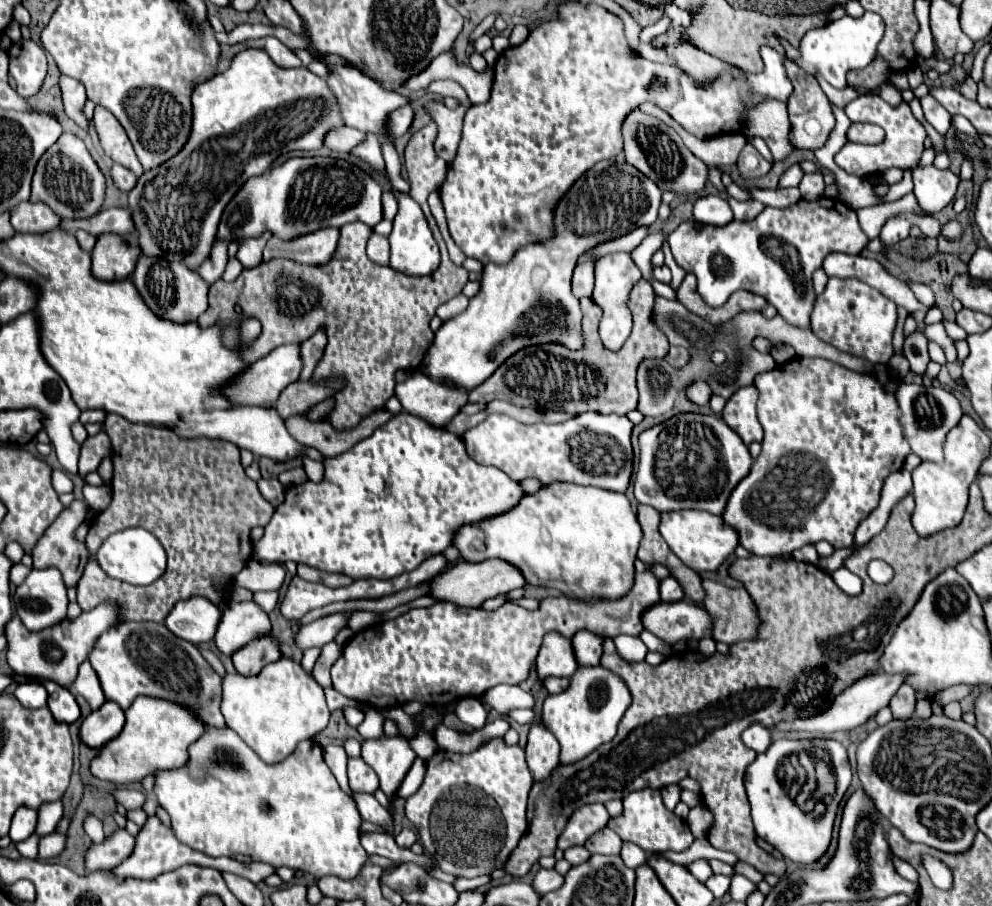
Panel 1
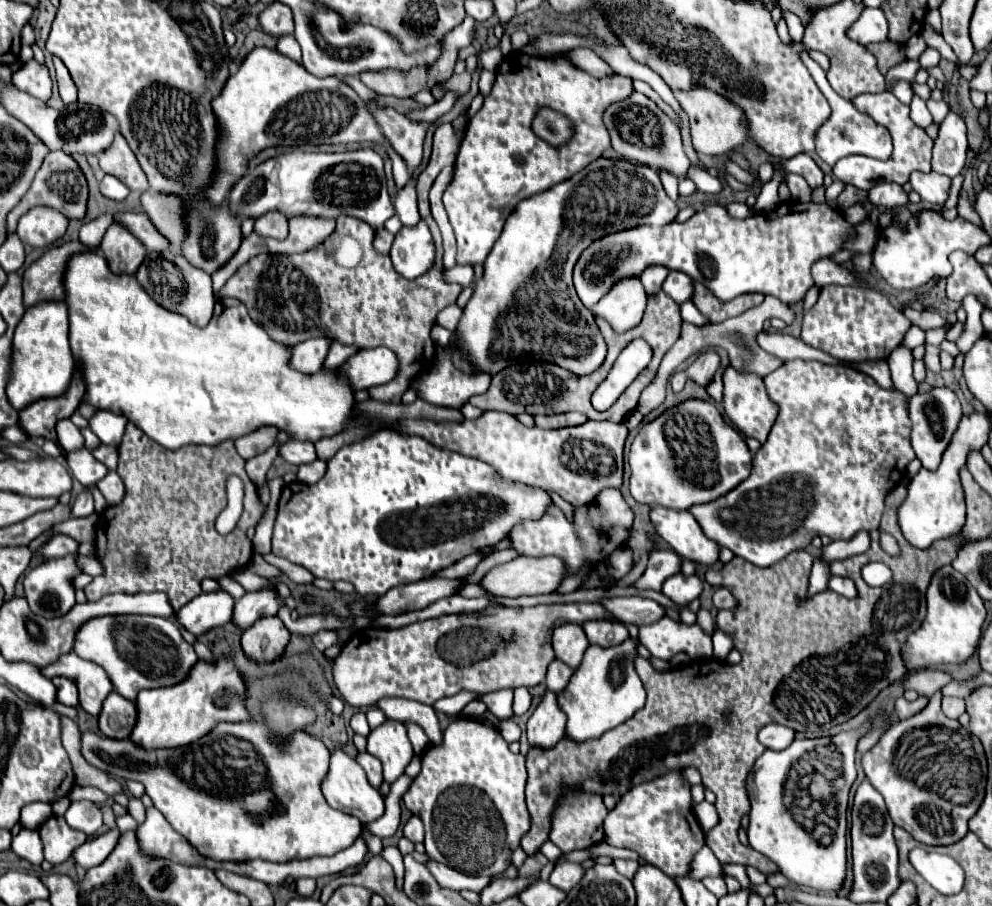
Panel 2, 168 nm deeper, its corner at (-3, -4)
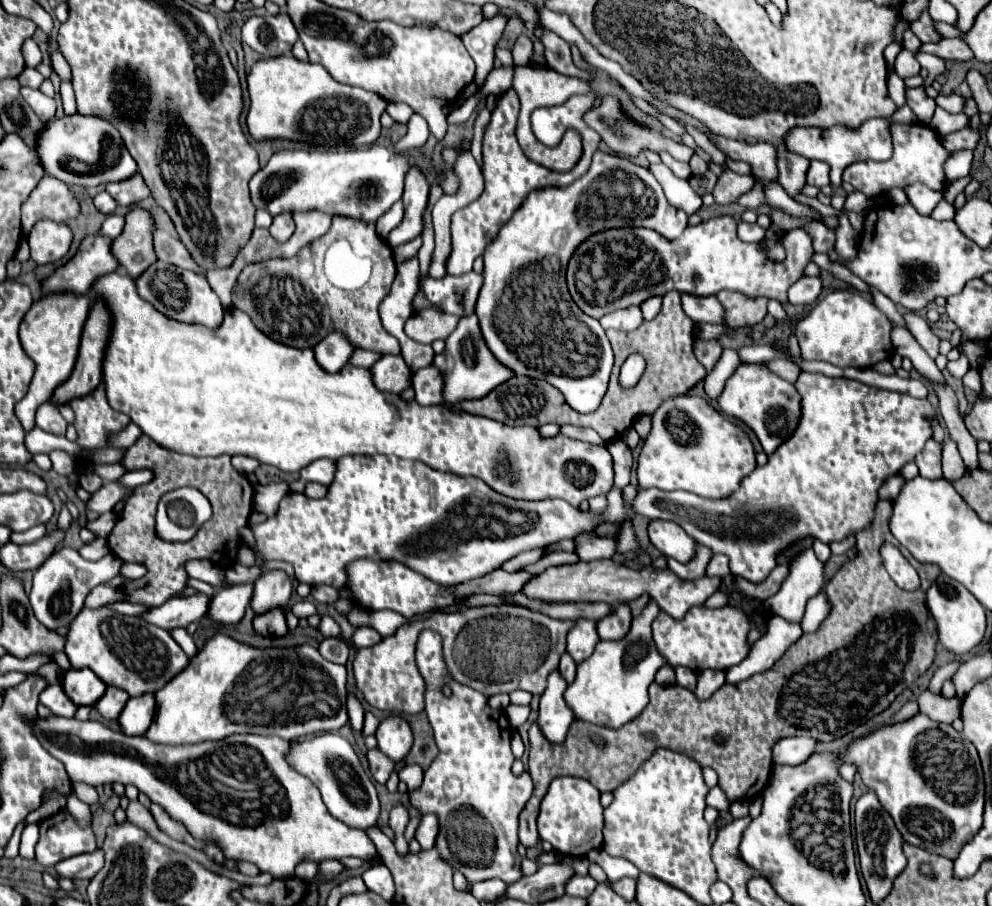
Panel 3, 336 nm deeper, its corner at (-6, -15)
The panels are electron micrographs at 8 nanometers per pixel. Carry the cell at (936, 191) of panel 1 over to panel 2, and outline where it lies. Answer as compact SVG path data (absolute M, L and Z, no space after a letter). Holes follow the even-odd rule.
M914 171L910 177L912 189L922 197L922 201L926 203L936 203L936 205L944 205L948 199L948 189L950 189L950 179L946 175L940 175L936 171L930 173L920 173Z

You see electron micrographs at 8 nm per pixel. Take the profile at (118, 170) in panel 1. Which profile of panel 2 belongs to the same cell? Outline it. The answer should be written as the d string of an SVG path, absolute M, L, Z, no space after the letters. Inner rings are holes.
M106 175L106 177L100 181L100 193L102 193L104 197L108 197L108 199L122 201L122 199L126 199L126 195L130 193L130 189L128 189L124 183L120 183L116 177Z

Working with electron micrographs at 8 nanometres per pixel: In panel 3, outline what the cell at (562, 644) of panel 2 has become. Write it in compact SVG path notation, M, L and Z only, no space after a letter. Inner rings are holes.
M577 620L575 628L567 634L567 654L575 660L575 664L581 664L593 654L593 648L597 642L599 642L599 636L595 632L595 622Z

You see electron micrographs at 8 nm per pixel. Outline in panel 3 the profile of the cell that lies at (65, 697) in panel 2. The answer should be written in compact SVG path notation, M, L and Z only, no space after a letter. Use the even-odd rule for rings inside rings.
M89 668L71 670L63 676L63 690L75 706L93 706L95 700L103 696L103 688L107 688L107 684L103 684Z

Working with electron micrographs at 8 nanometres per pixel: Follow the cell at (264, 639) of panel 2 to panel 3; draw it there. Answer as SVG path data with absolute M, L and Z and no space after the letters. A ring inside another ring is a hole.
M271 610L267 614L255 616L253 628L263 638L269 638L269 636L285 636L289 632L289 628L285 624L283 610Z

